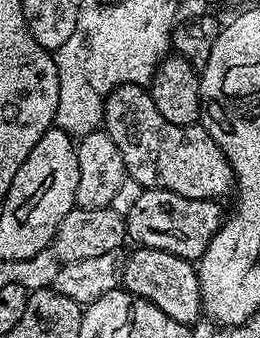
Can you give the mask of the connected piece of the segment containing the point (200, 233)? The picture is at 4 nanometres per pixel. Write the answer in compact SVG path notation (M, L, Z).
M144 188L125 217L124 229L136 246L158 248L174 256L198 260L220 231L220 224L226 217L225 211L220 211L220 205L211 198L190 200L190 196L178 196L178 192Z

